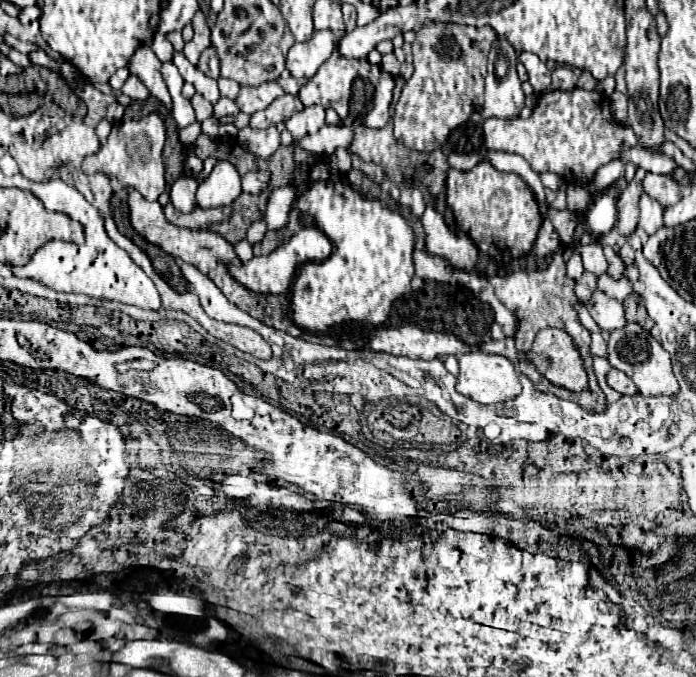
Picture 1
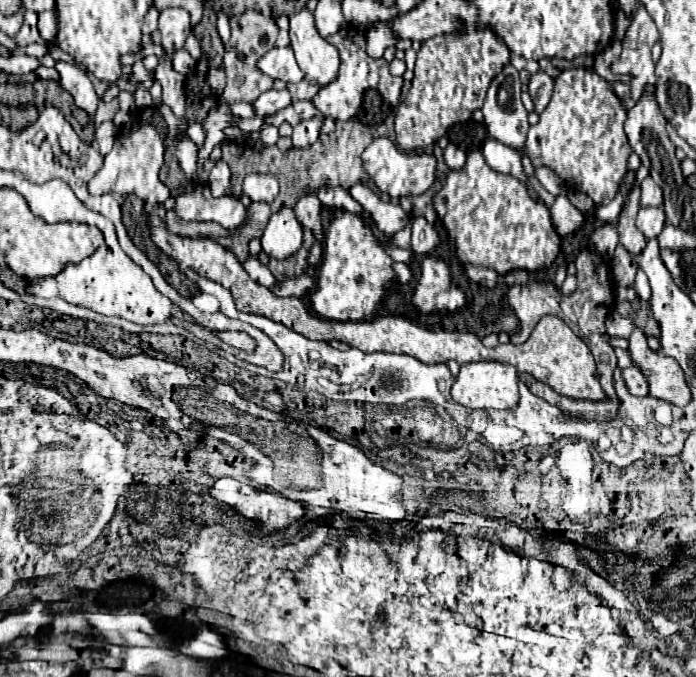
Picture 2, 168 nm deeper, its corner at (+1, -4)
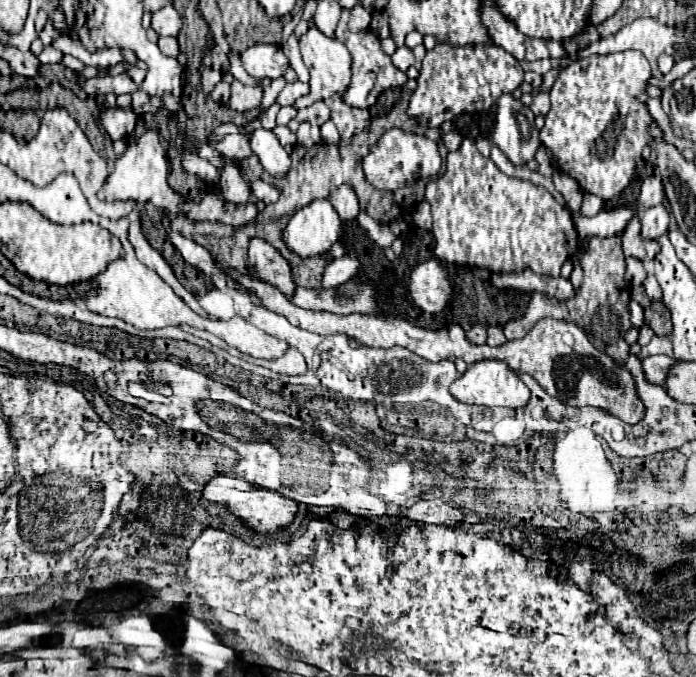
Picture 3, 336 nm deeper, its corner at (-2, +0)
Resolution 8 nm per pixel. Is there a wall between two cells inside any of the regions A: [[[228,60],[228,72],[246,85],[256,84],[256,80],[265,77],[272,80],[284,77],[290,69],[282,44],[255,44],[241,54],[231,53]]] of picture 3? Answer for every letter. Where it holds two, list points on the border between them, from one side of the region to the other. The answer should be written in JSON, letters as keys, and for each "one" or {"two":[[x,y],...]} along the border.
{"A":{"two":[[240,54],[240,61],[244,70],[255,80]]}}

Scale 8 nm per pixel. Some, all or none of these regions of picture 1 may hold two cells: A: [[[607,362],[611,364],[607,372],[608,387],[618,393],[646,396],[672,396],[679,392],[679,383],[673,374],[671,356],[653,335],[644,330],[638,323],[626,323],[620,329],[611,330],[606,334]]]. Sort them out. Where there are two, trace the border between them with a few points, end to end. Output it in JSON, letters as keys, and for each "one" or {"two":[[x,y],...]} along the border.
{"A":{"two":[[612,368],[622,371],[632,381],[638,392]]}}

